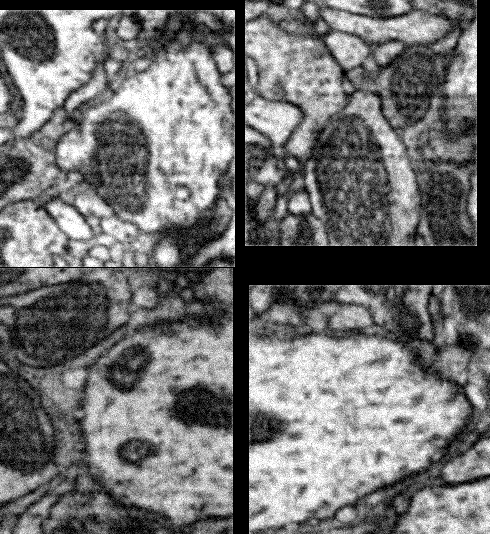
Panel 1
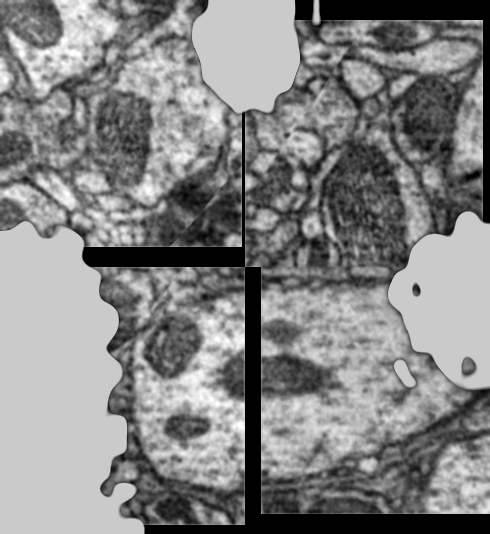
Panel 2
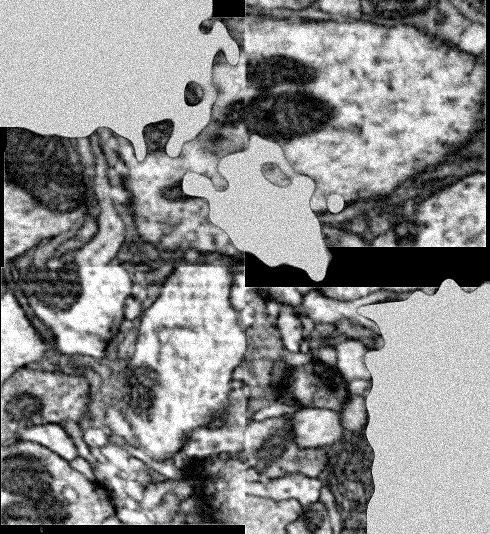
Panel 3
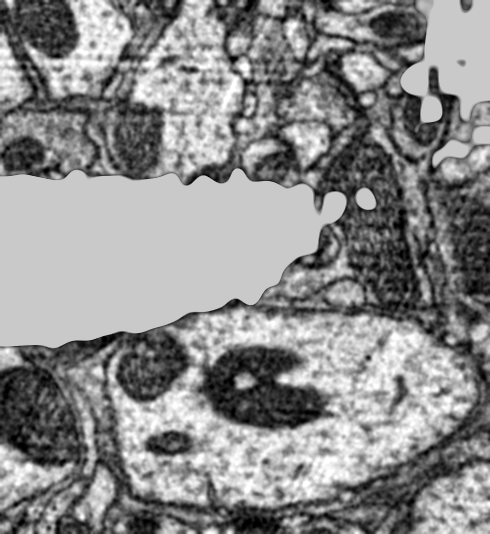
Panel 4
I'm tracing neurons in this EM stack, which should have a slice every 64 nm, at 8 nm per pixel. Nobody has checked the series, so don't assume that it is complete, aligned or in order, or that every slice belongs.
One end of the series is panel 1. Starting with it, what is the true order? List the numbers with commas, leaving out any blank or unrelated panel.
1, 2, 4, 3

